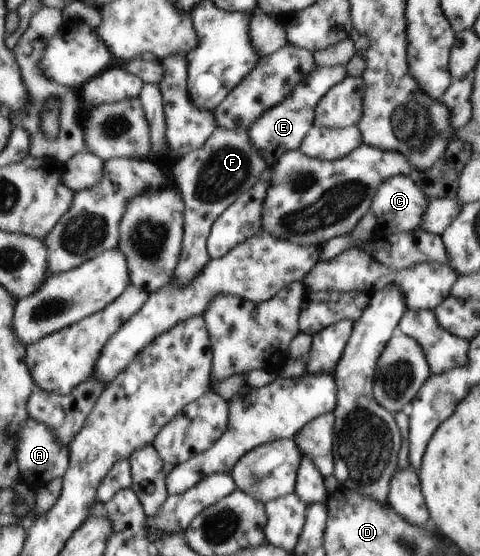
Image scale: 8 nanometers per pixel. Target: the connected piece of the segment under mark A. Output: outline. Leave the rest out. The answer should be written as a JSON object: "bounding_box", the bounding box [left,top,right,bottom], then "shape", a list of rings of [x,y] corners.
{"bounding_box":[16,418,71,487],"shape":[[[32,418],[23,424],[19,432],[16,456],[21,468],[22,480],[33,487],[45,486],[54,479],[63,478],[71,463],[71,453],[60,444],[53,429]]]}

